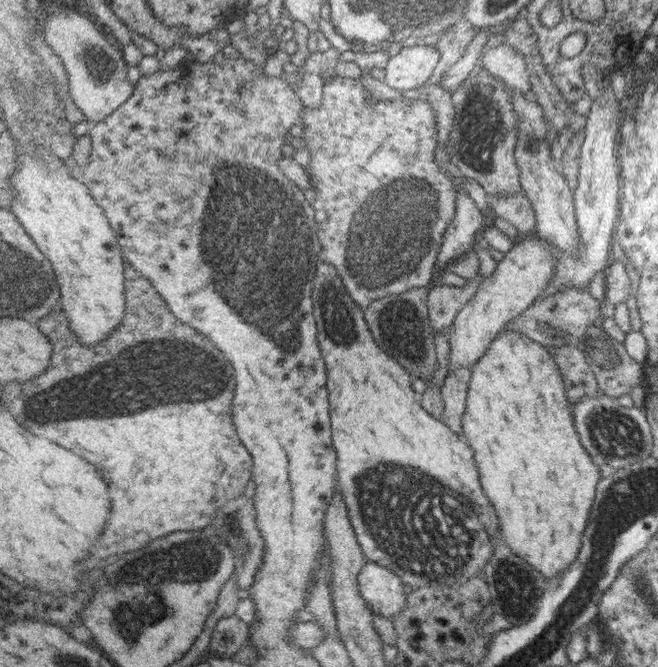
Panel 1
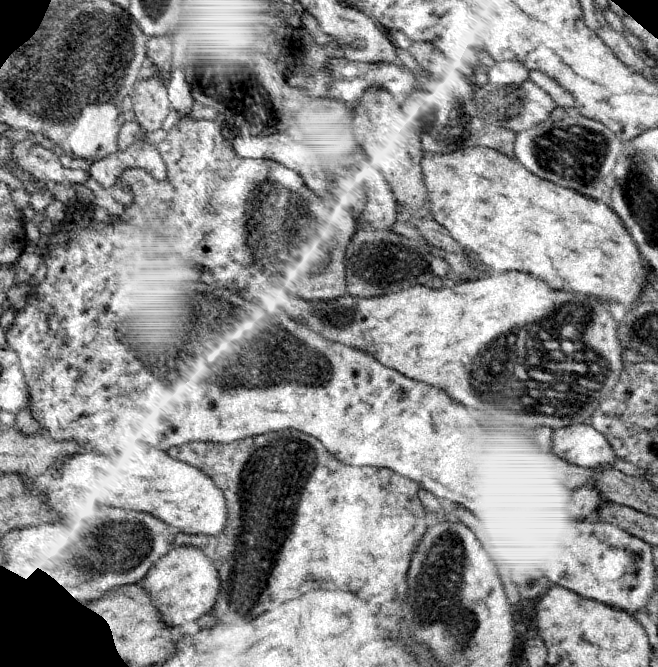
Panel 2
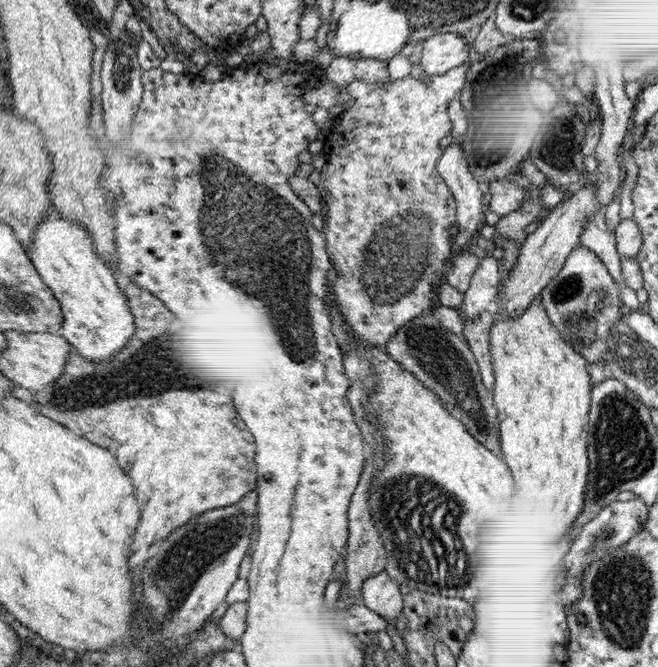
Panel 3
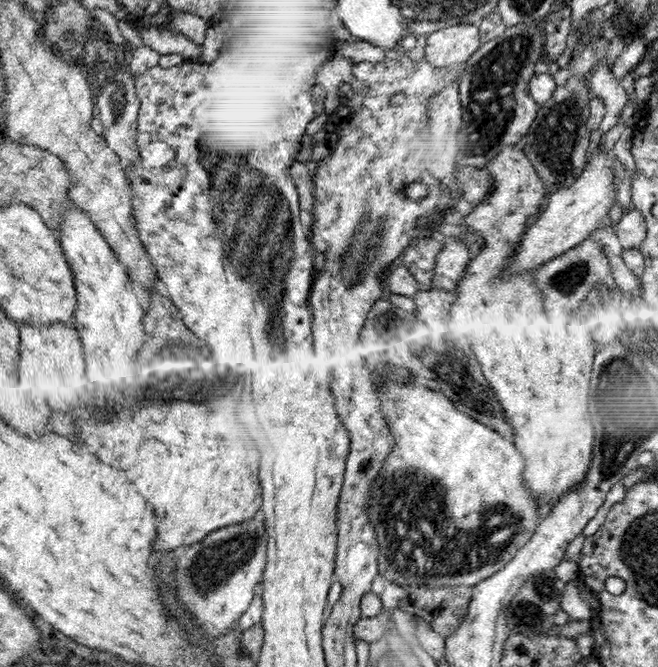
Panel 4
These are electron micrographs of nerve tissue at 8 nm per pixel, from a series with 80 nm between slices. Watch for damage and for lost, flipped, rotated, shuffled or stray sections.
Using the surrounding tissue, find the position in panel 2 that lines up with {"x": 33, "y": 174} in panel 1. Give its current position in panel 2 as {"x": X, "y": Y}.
{"x": 22, "y": 482}

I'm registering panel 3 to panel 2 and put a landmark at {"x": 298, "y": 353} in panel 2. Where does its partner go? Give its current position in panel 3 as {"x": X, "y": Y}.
{"x": 297, "y": 320}

